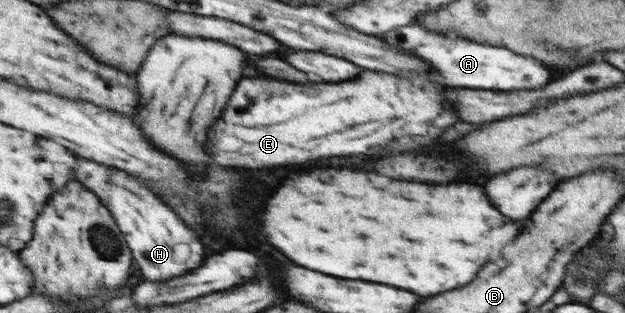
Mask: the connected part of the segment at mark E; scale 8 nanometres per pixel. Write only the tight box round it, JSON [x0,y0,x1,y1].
[206,70,458,168]

